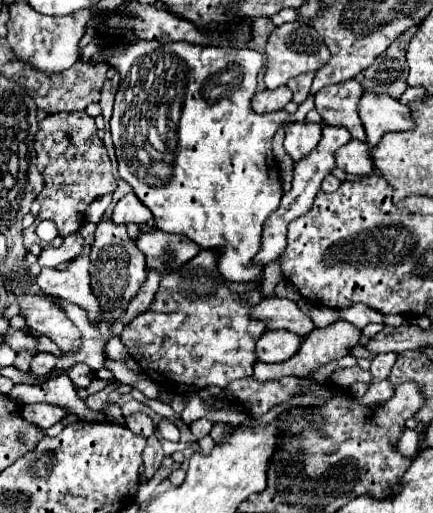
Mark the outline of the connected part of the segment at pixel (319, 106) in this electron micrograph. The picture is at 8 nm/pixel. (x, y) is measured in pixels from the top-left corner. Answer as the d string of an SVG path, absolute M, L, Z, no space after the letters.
M348 79L348 83L322 87L316 95L316 111L320 113L326 125L340 125L346 129L354 129L354 139L364 141L366 133L362 121L358 117L358 101L362 95L362 87L356 79Z

